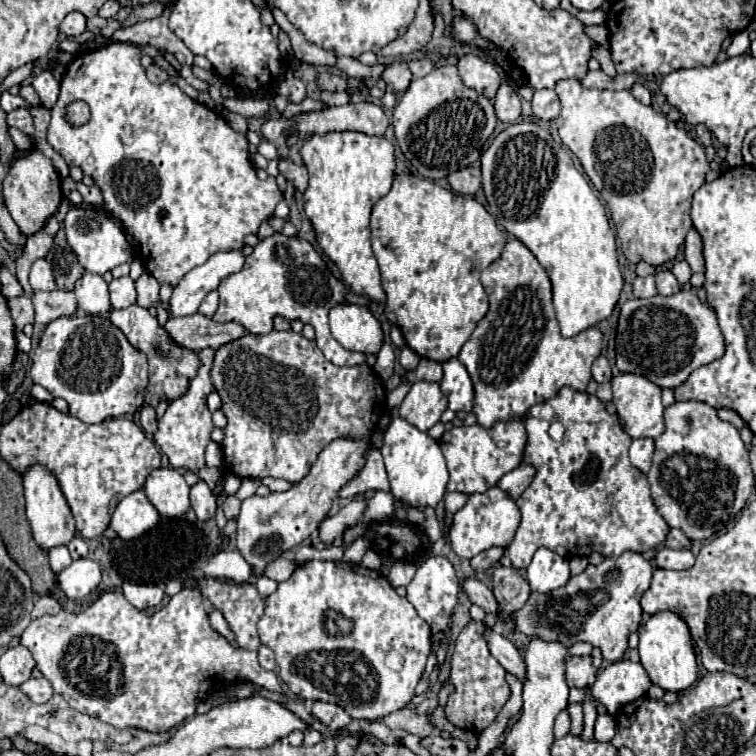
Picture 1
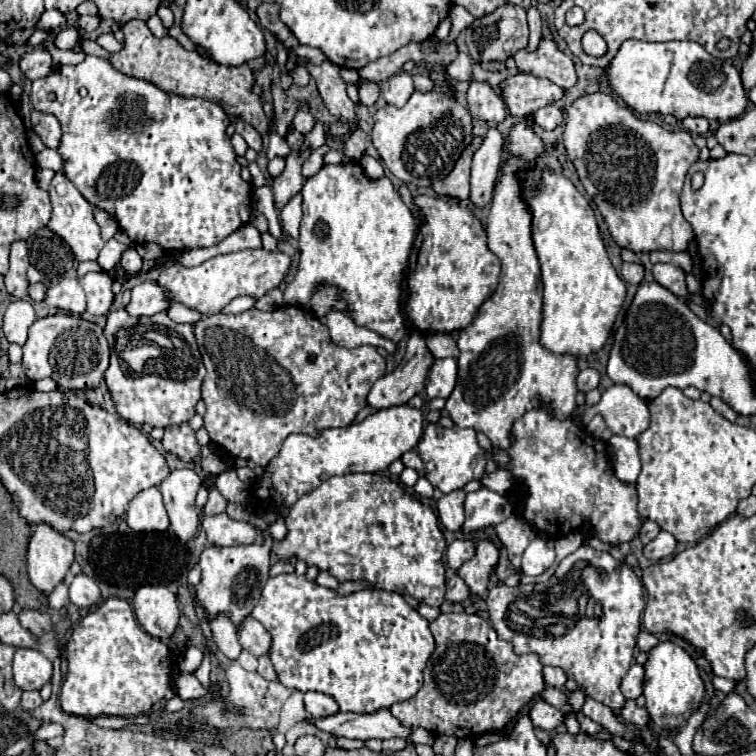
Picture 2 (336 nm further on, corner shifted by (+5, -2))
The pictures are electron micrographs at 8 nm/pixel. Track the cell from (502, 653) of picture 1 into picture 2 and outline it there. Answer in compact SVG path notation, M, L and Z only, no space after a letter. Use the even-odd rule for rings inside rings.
M545 686L545 690L541 692L541 698L543 698L545 702L549 702L551 706L555 706L555 708L561 708L561 710L569 710L565 692L561 692L561 690L553 688L553 686Z

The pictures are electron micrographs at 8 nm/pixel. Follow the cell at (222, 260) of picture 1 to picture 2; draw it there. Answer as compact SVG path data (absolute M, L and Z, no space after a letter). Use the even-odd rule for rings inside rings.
M147 280L131 290L131 302L125 306L125 310L131 316L153 316L159 312L167 312L169 306L169 292L159 282Z

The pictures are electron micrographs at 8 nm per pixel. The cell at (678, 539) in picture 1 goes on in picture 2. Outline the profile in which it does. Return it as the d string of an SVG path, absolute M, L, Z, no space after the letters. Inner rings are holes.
M645 520L643 522L643 526L641 526L641 542L643 544L649 544L651 540L655 540L657 536L659 536L659 532L661 532L661 528L655 524L655 522L651 522L651 520Z

